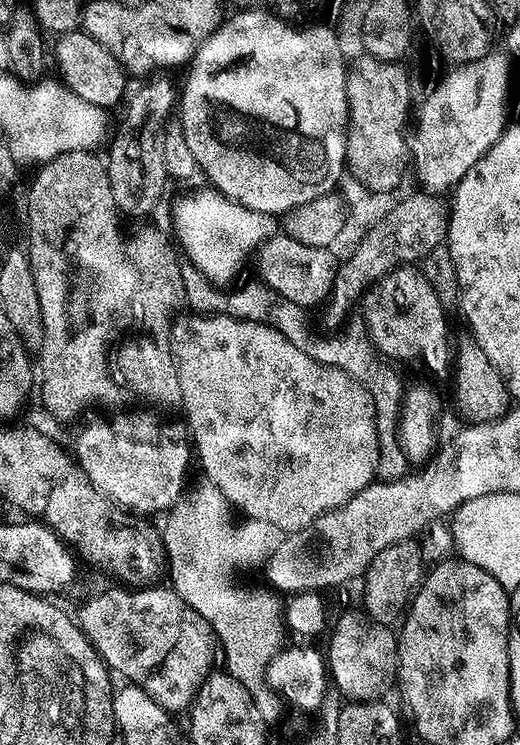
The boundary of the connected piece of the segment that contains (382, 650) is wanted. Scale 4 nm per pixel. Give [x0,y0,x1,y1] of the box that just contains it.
[326,611,398,701]

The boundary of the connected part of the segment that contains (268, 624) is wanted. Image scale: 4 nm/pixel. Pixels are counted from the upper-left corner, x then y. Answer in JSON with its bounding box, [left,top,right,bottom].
[162,482,286,698]

